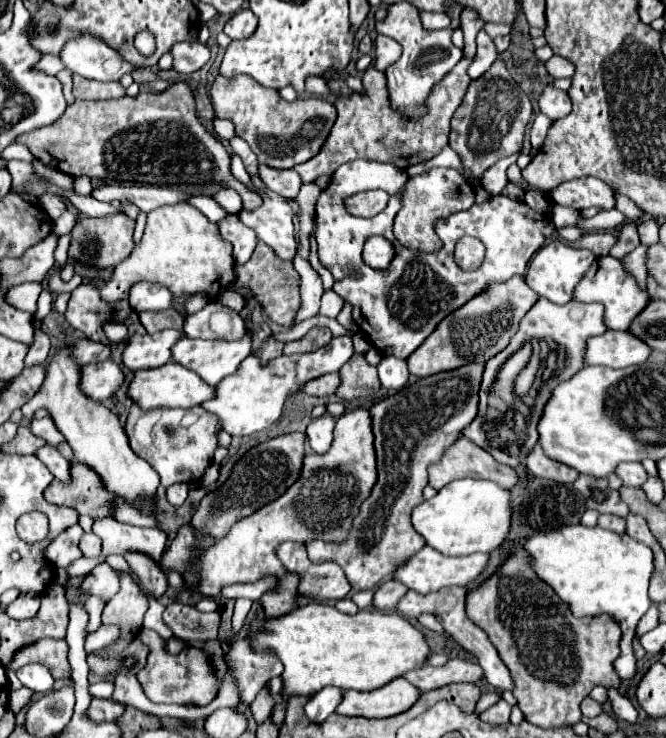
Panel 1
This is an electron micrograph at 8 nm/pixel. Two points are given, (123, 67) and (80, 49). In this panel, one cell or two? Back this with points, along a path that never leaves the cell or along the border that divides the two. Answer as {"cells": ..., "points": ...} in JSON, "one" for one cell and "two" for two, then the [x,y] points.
{"cells":"one","points":[[124,69],[108,77],[94,68]]}

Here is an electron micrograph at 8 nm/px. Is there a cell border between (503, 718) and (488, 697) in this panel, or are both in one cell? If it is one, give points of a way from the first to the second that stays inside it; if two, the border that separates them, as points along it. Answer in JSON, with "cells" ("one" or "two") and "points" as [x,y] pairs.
{"cells":"two","points":[[480,715],[485,710],[491,708],[491,706],[497,704],[497,702],[499,702],[499,700],[501,699]]}

